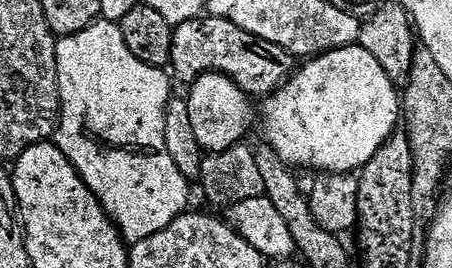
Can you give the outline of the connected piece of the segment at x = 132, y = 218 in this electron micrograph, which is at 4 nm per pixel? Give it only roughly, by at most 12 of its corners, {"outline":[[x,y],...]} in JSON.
{"outline":[[57,38],[58,149],[127,242],[183,216],[167,70]]}

